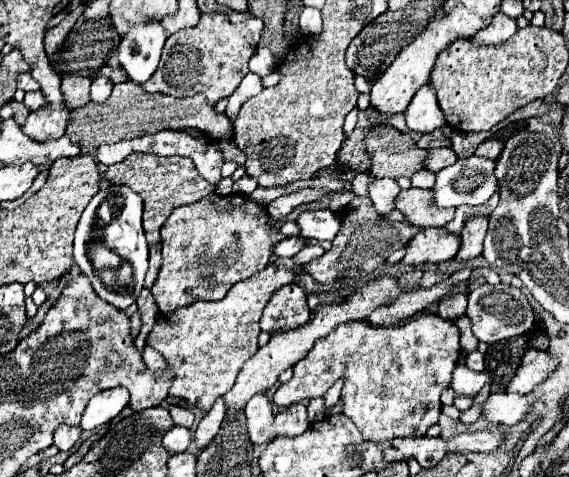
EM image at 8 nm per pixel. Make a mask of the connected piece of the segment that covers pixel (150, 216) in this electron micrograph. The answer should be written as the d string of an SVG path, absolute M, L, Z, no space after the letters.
M131 153L129 157L125 157L125 161L107 167L101 179L107 181L109 185L131 185L131 189L143 197L143 203L145 203L143 229L149 243L149 269L145 277L145 287L149 289L161 267L161 245L159 245L161 225L169 219L169 213L173 213L173 209L203 199L205 195L213 193L215 187L197 173L193 161L185 157L161 157L155 153Z

